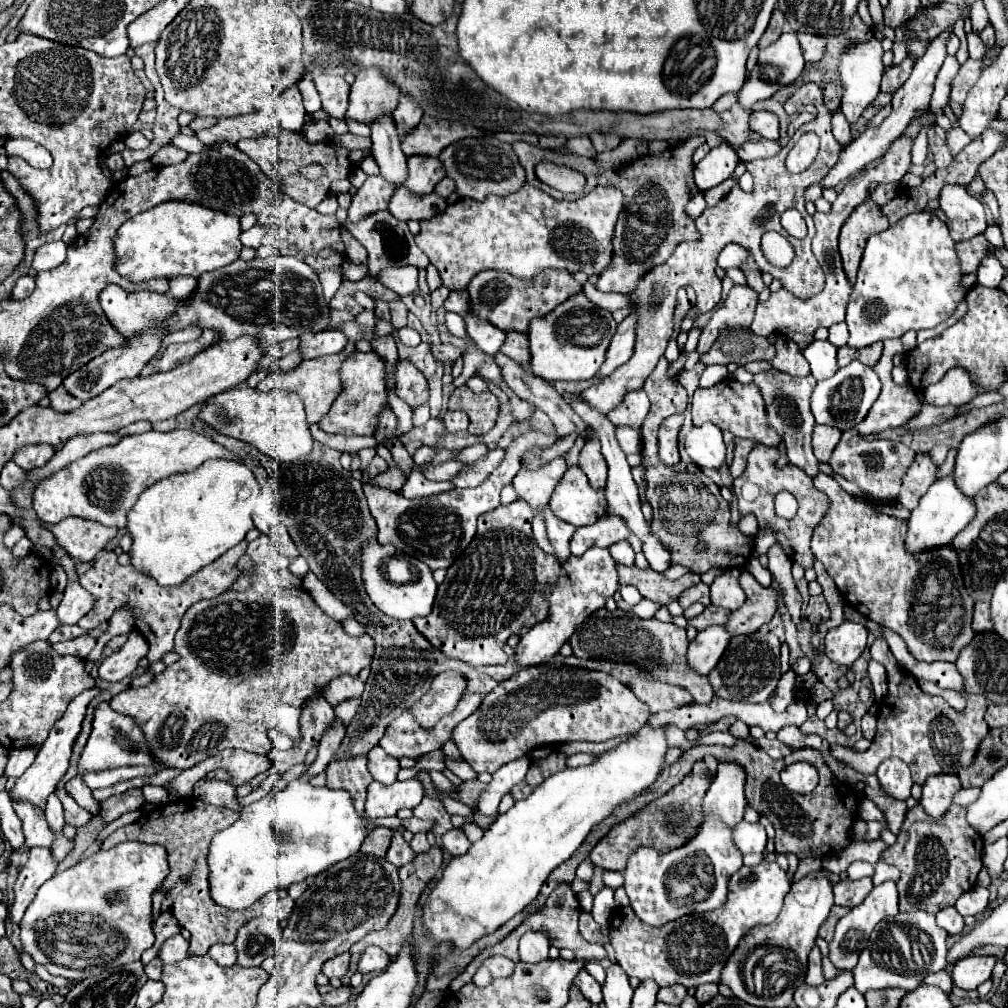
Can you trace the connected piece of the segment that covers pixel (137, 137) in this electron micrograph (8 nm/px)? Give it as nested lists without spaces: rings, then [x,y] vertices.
[[[134,132],[133,134],[123,138],[124,144],[134,150],[145,149],[149,146],[150,141],[140,132]]]

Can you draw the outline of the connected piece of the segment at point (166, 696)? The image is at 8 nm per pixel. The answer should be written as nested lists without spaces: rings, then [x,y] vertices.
[[[242,571],[242,575],[250,575],[252,583],[246,591],[232,591],[228,589],[226,593],[214,597],[214,599],[204,599],[204,601],[198,601],[194,603],[186,615],[182,617],[182,625],[176,633],[176,645],[174,645],[174,651],[180,655],[180,661],[174,663],[174,665],[168,665],[162,673],[158,673],[154,677],[154,681],[146,687],[130,687],[118,695],[114,695],[110,699],[110,707],[122,715],[128,715],[132,717],[138,727],[142,729],[144,733],[144,739],[146,739],[146,747],[148,747],[148,753],[152,755],[152,759],[160,765],[160,767],[170,767],[170,769],[190,769],[194,767],[196,763],[200,763],[202,759],[208,759],[210,755],[222,751],[222,749],[228,749],[228,747],[234,747],[234,749],[244,749],[244,751],[250,751],[250,753],[268,753],[270,747],[272,747],[272,741],[268,737],[268,731],[266,731],[266,715],[276,709],[278,705],[286,703],[286,705],[304,705],[304,701],[310,697],[310,695],[318,695],[322,693],[322,689],[336,677],[344,675],[344,673],[350,673],[350,675],[358,675],[366,665],[368,665],[368,651],[374,649],[374,639],[370,639],[370,635],[360,635],[360,637],[350,637],[342,623],[334,621],[332,617],[328,617],[318,605],[316,601],[304,591],[304,589],[282,589],[282,587],[272,587],[268,585],[268,581],[254,573],[254,571]]]

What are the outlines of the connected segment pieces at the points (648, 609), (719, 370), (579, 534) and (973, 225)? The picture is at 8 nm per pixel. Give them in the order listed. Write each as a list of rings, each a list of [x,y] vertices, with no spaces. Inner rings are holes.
[[[642,599],[642,603],[638,603],[635,606],[629,606],[624,600],[617,602],[618,609],[624,609],[624,611],[634,611],[638,617],[642,619],[652,619],[656,615],[656,611],[660,609],[658,603],[652,603],[648,599]]]
[[[722,365],[706,367],[706,369],[704,369],[704,373],[702,373],[702,377],[700,377],[700,387],[712,387],[712,385],[720,383],[720,381],[722,381],[722,379],[726,379],[726,377],[728,377],[726,367],[722,367]]]
[[[598,519],[594,525],[586,525],[576,529],[570,549],[572,555],[582,555],[590,547],[610,547],[612,543],[620,539],[628,539],[630,531],[626,531],[626,525],[620,519]]]
[[[946,185],[938,201],[940,201],[940,209],[946,215],[944,223],[950,231],[950,237],[956,243],[984,233],[986,229],[984,205],[976,197],[970,197],[964,187]]]

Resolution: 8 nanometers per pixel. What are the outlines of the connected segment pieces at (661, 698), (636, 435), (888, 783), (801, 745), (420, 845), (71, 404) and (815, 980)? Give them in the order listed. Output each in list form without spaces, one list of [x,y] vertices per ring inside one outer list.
[[[640,675],[630,689],[638,699],[642,699],[652,713],[664,711],[664,709],[676,709],[694,703],[692,695],[688,691],[682,691],[682,687],[668,687],[664,683],[658,683],[650,679],[648,675]]]
[[[618,427],[616,429],[618,443],[624,453],[640,453],[642,441],[640,441],[640,431],[634,427]]]
[[[886,759],[880,763],[876,771],[878,783],[882,791],[898,801],[906,801],[910,797],[910,787],[912,787],[912,777],[910,769],[902,759]]]
[[[788,725],[788,727],[782,727],[782,729],[778,731],[778,741],[782,741],[784,745],[788,745],[788,747],[794,749],[794,751],[796,751],[796,749],[806,749],[806,747],[820,751],[822,757],[824,757],[824,761],[828,763],[828,767],[830,767],[830,769],[836,773],[836,777],[838,777],[838,769],[842,767],[842,763],[832,757],[830,749],[828,749],[830,743],[828,743],[826,739],[822,739],[820,735],[806,735],[806,733],[802,733],[796,725]]]
[[[426,833],[414,835],[414,839],[410,841],[410,847],[412,847],[414,853],[426,853],[426,851],[430,849],[430,843],[428,843],[428,839],[426,839]]]
[[[60,387],[54,389],[48,397],[50,397],[50,407],[54,407],[54,411],[62,411],[62,413],[74,411],[74,409],[78,409],[78,407],[82,405],[82,403],[80,403],[78,399],[74,399],[72,395],[66,395],[66,391],[62,391]]]
[[[814,945],[812,951],[810,951],[810,957],[808,957],[808,971],[806,971],[806,985],[812,985],[812,987],[818,987],[824,983],[824,975],[822,975],[822,955],[820,955],[820,949]]]

